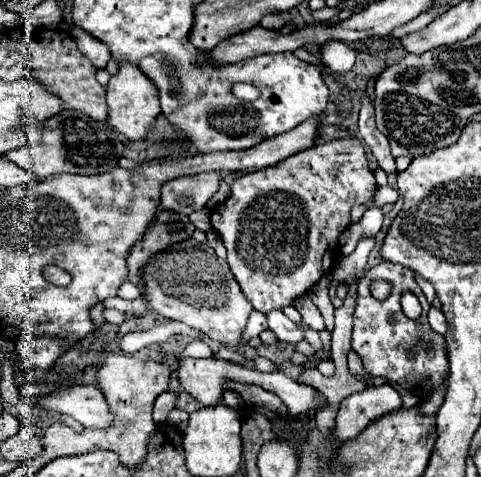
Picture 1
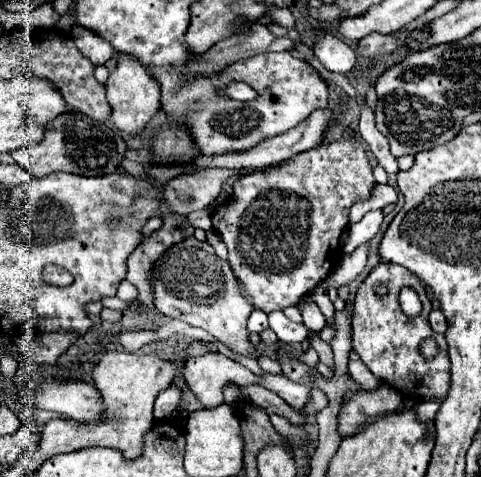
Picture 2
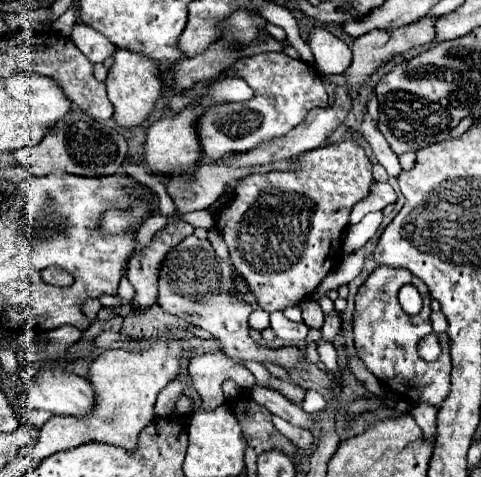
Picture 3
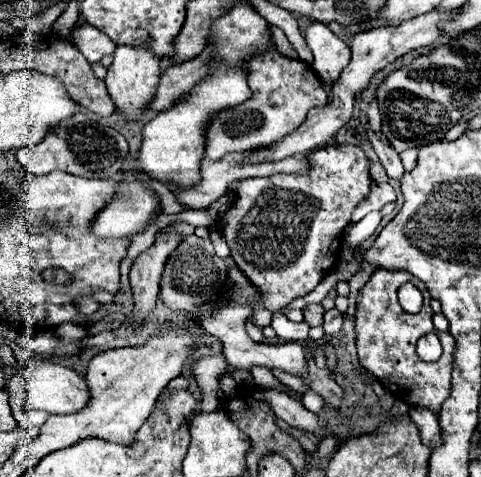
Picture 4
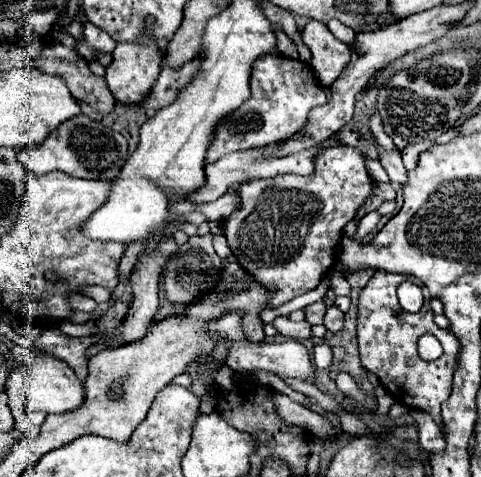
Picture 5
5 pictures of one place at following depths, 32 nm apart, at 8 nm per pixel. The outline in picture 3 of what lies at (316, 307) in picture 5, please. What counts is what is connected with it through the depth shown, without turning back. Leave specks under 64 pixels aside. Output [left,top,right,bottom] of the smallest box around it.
[302,302,324,328]

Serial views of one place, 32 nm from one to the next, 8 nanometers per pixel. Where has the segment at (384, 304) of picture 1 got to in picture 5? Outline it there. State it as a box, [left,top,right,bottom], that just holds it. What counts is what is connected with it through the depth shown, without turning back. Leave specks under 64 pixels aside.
[358,270,460,432]

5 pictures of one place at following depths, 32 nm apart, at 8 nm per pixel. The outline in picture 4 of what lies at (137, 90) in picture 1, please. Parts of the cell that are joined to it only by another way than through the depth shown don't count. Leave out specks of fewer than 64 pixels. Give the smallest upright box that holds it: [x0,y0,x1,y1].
[106,46,160,118]

